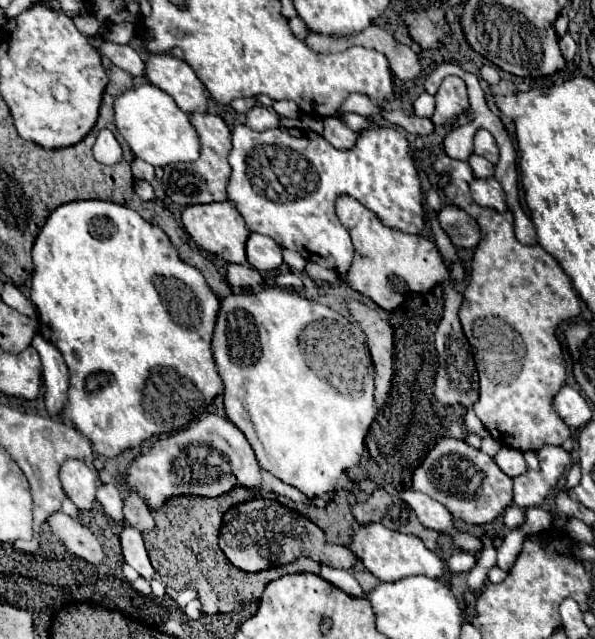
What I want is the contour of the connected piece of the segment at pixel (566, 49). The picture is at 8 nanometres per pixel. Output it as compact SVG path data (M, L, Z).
M565 35L561 41L559 41L559 47L561 47L561 53L567 61L573 61L575 59L575 53L577 53L577 43L573 41L571 35Z

